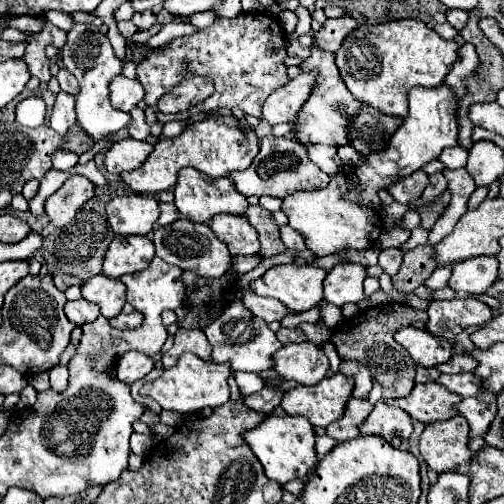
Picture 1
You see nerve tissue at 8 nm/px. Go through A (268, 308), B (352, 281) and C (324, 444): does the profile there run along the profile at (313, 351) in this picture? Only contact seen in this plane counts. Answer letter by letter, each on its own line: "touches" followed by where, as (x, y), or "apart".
A: apart
B: apart
C: apart

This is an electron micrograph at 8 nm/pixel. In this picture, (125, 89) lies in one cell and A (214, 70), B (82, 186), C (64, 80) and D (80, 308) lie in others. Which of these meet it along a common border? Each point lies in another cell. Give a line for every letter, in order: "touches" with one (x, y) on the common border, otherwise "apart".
A: touches (142, 87)
B: apart
C: apart
D: apart

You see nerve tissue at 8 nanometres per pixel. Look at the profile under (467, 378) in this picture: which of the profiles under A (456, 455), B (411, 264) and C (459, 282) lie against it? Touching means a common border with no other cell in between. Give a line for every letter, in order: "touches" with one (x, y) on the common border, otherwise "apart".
A: apart
B: apart
C: apart

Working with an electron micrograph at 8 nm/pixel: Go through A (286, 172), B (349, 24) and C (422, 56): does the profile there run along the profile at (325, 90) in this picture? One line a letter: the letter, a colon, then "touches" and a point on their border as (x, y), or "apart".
A: touches (298, 141)
B: touches (323, 50)
C: touches (343, 81)

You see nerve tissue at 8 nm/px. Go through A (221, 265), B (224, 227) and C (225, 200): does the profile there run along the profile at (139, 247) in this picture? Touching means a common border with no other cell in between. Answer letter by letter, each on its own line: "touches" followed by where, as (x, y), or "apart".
A: touches (153, 244)
B: apart
C: apart

